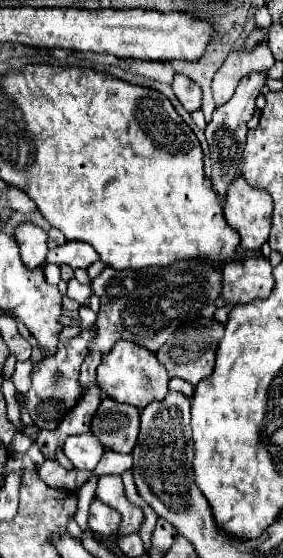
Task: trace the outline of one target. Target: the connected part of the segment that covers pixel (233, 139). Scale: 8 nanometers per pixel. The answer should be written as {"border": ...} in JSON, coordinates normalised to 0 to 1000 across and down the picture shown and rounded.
{"border":[[[915,129],[873,133],[873,140],[859,140],[859,147],[845,147],[823,176],[753,201],[753,215],[724,229],[731,258],[739,258],[739,269],[746,269],[746,323],[753,323],[753,341],[774,351],[795,351],[809,330],[845,312],[852,283],[859,283],[859,262],[866,262],[866,247],[873,247],[873,219],[894,211],[894,204],[908,197],[901,176],[915,172],[915,165],[936,154],[936,147],[943,147],[943,133],[915,133]]]}

